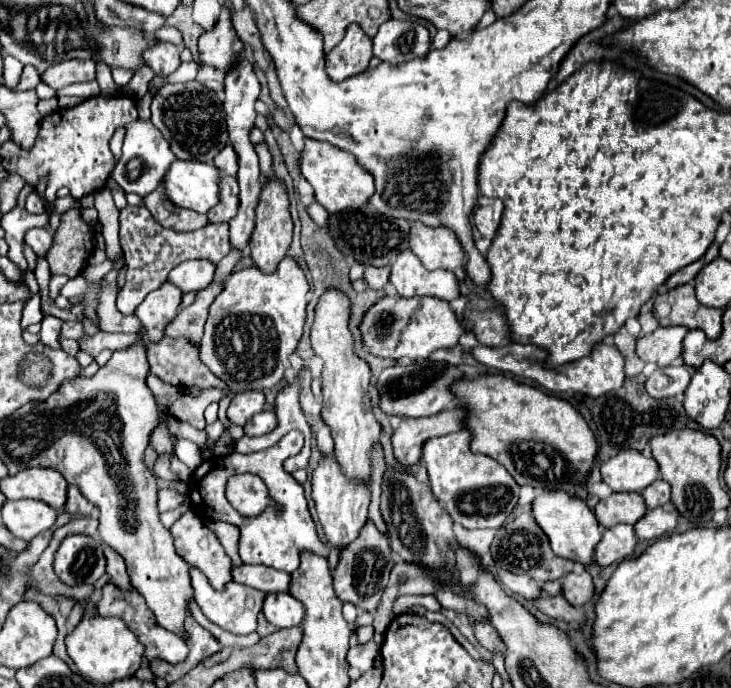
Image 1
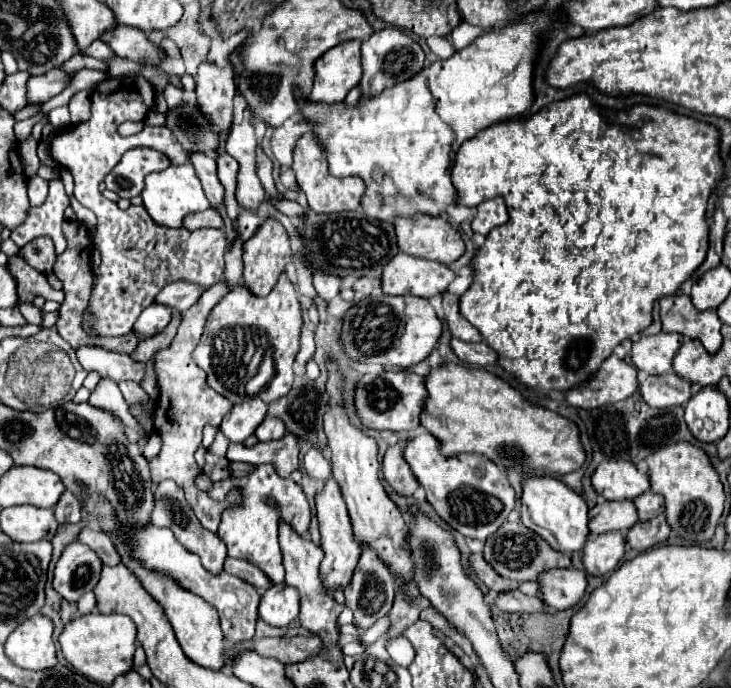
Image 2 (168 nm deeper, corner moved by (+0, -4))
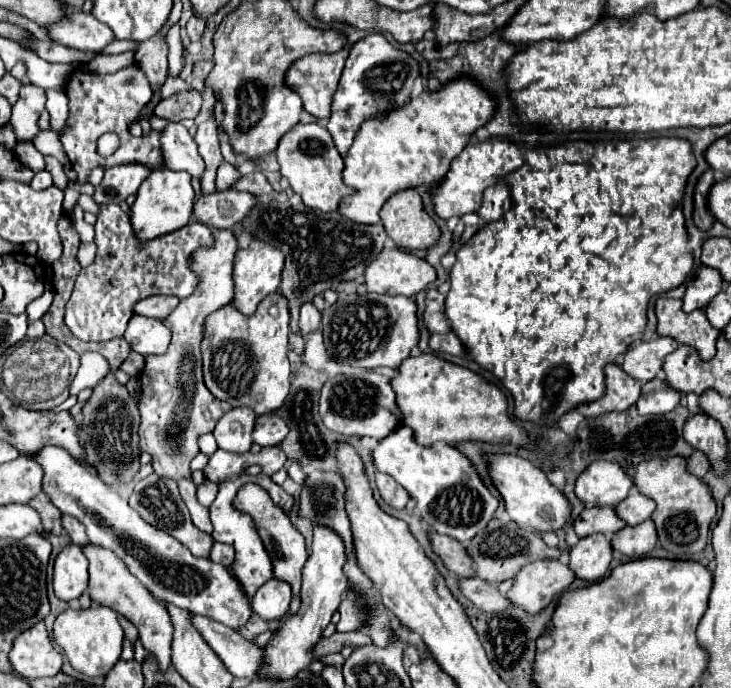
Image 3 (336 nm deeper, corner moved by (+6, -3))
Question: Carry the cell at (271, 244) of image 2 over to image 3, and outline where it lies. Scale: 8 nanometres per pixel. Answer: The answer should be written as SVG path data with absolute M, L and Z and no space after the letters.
M252 241L248 249L240 249L234 261L234 307L244 315L254 315L258 303L276 293L280 285L280 273L284 267L284 255L264 241Z

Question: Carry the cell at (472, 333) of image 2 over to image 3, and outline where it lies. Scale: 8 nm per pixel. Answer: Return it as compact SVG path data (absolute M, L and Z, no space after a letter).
M430 289L426 293L426 309L424 309L424 325L430 333L446 333L450 331L448 319L444 315L444 295L438 289Z

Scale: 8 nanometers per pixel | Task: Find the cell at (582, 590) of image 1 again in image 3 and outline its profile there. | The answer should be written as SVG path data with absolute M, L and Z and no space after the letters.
M558 559L534 561L520 569L506 597L510 605L534 615L542 611L554 599L554 595L566 591L572 581L574 573Z

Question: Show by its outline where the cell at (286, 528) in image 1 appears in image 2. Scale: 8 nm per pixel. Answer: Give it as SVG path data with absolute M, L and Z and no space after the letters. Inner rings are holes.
M258 464L254 470L242 478L228 476L220 482L214 482L208 490L208 496L216 502L222 502L226 498L226 492L230 488L238 486L244 492L244 502L238 508L230 508L222 512L222 522L218 528L218 536L228 546L230 558L244 558L258 566L274 584L284 582L284 564L282 564L282 552L278 546L278 526L280 522L286 522L296 530L300 536L308 532L310 528L310 506L302 492L302 488L292 478L278 476L276 468L272 464ZM268 500L276 500L276 504L270 504Z

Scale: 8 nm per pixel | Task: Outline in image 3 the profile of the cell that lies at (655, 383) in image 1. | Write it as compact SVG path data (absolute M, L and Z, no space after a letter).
M652 379L642 385L642 395L636 403L640 415L662 415L672 411L680 403L680 393L668 387L660 379Z

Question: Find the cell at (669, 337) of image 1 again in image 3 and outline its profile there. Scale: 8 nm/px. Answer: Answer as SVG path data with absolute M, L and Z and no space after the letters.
M656 337L652 341L640 341L626 351L622 369L634 379L638 379L640 383L646 383L656 377L656 373L662 369L664 357L676 351L676 347L678 343L670 337Z

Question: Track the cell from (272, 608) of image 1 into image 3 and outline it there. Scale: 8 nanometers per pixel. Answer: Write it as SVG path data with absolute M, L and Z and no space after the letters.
M270 579L252 597L252 609L266 621L280 619L282 615L286 615L290 599L292 599L292 591L288 583L280 579Z

